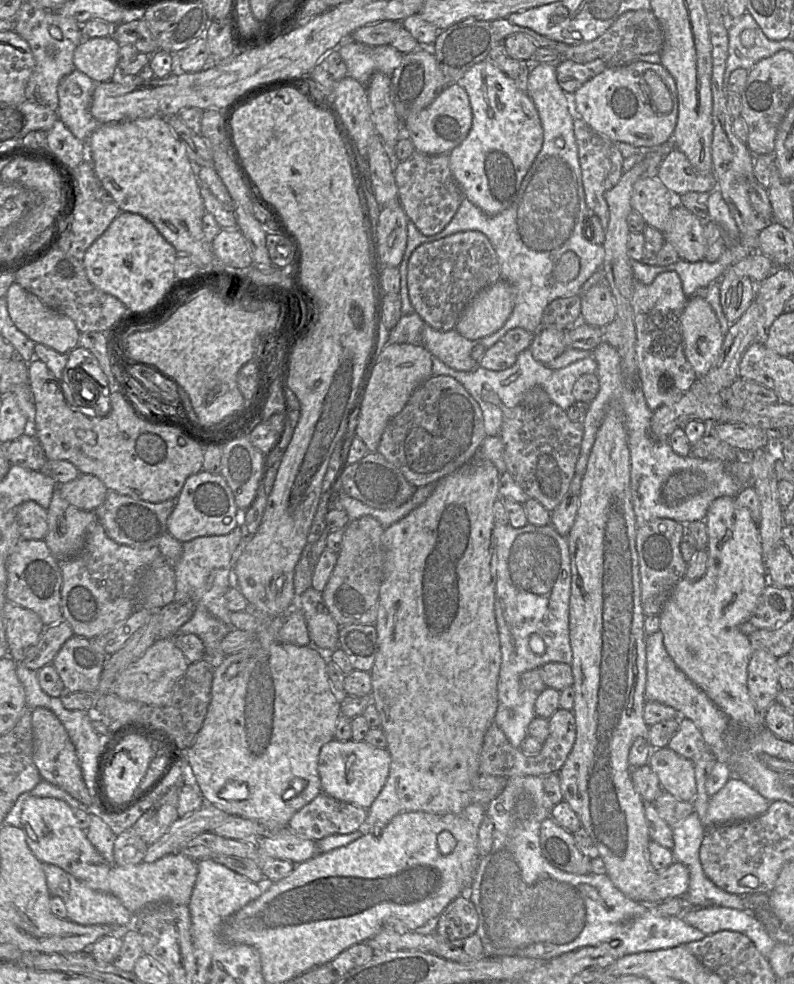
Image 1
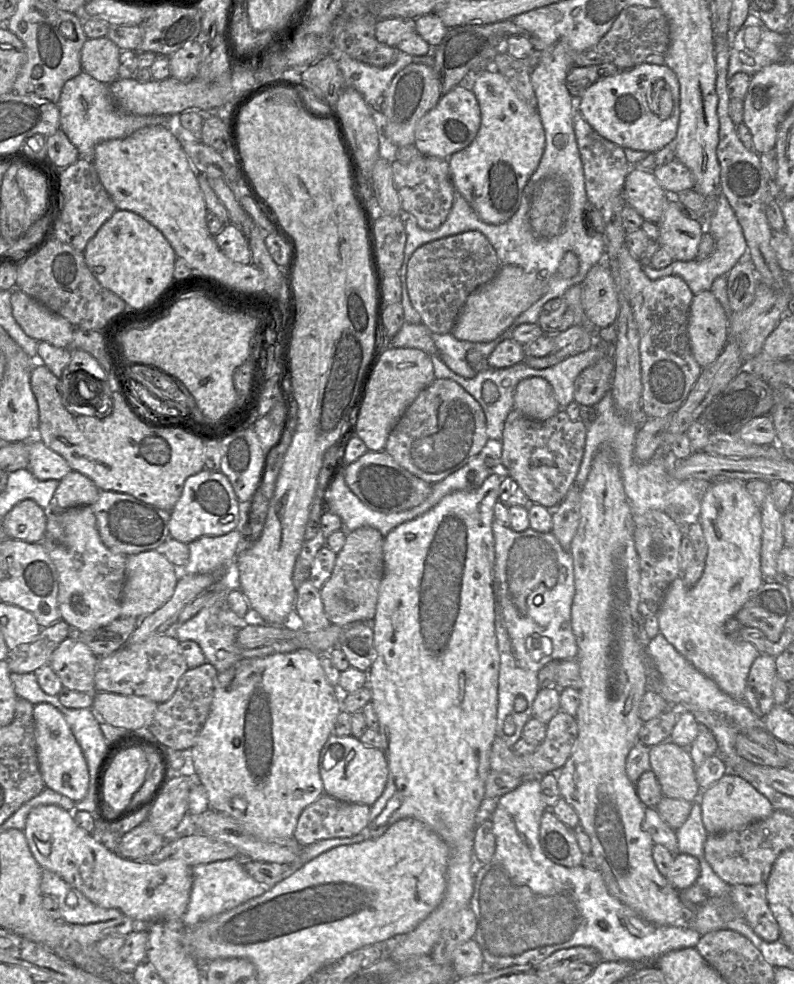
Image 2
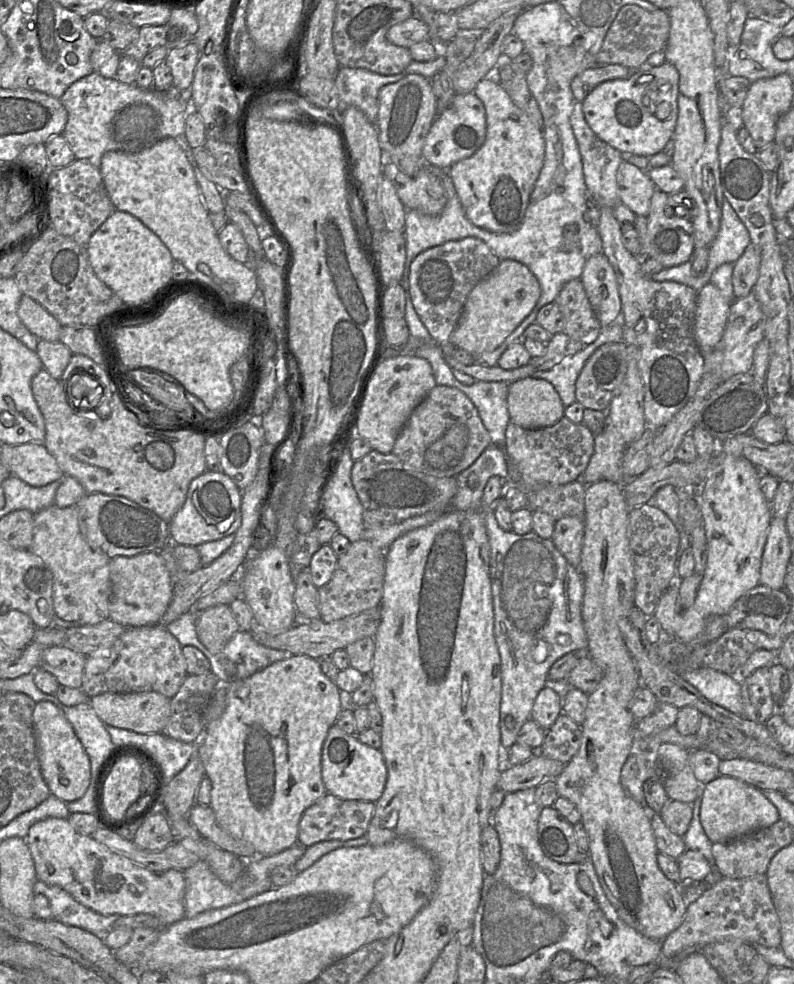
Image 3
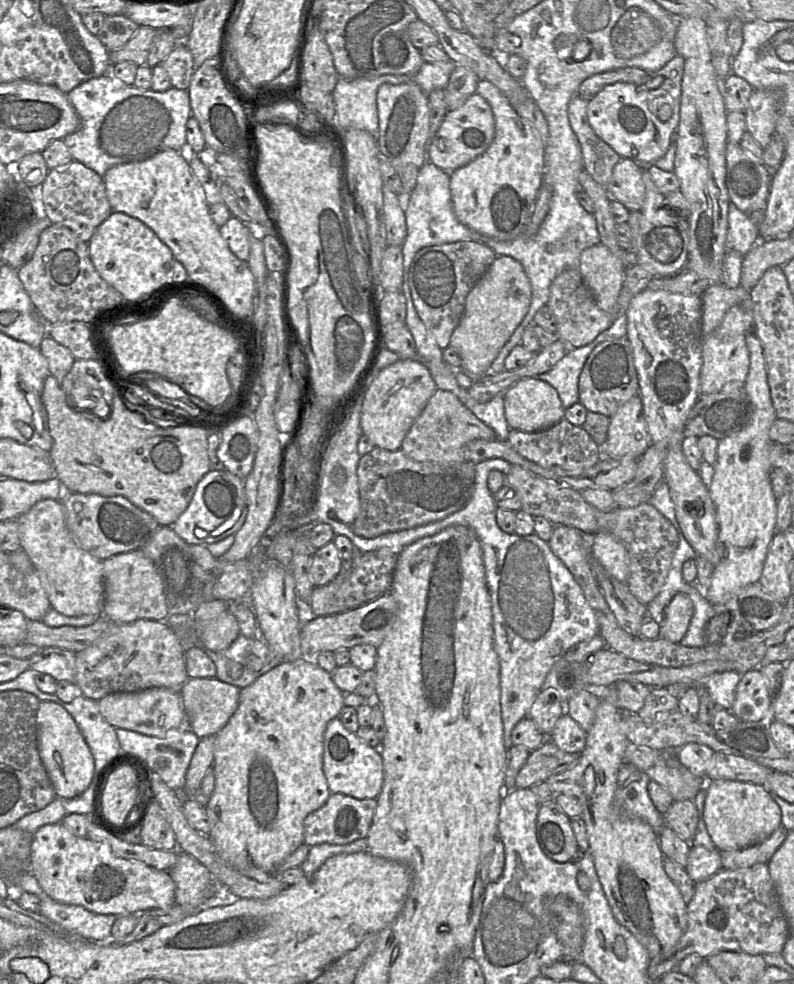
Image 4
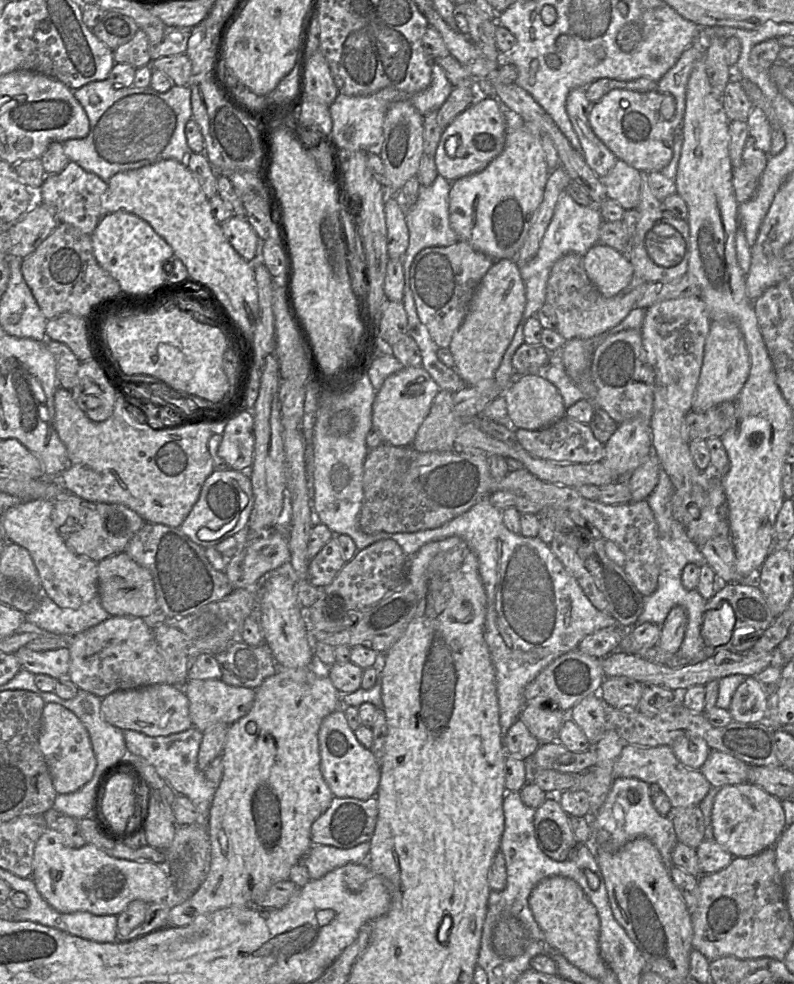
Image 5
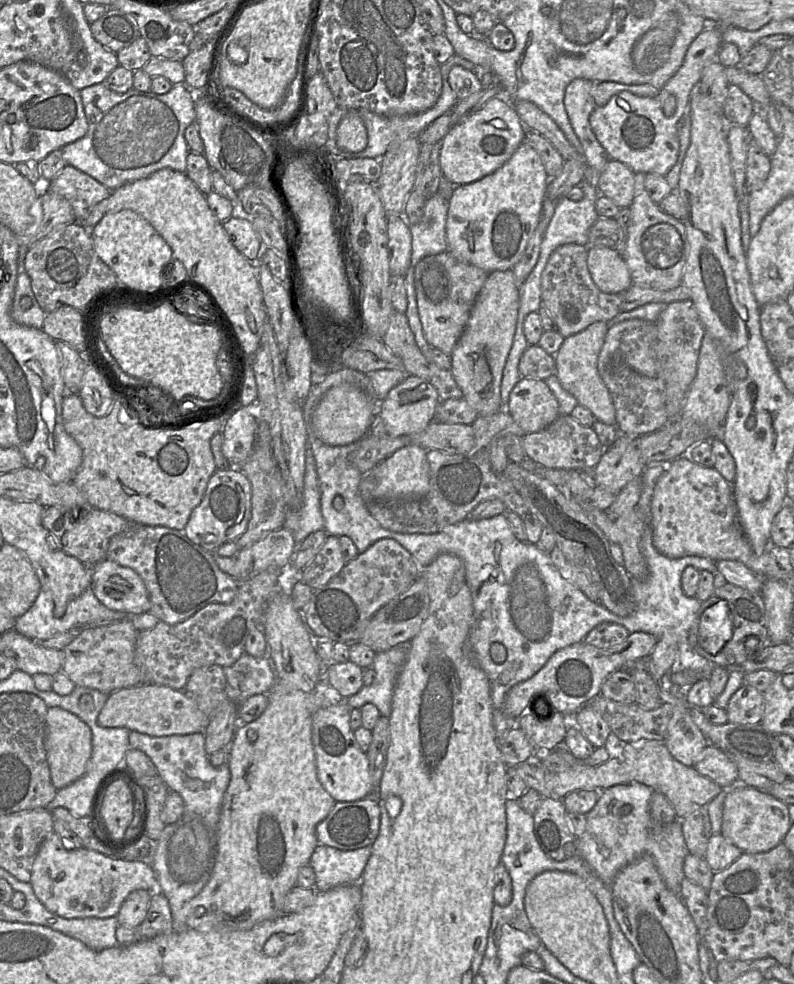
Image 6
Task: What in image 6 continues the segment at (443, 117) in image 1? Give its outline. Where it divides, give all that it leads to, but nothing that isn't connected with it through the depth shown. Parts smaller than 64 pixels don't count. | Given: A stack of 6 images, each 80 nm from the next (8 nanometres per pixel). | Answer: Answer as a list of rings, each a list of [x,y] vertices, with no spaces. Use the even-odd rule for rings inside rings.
[[[492,97],[476,112],[452,126],[442,139],[439,155],[442,175],[454,185],[461,185],[495,172],[525,141],[528,128],[510,101]]]

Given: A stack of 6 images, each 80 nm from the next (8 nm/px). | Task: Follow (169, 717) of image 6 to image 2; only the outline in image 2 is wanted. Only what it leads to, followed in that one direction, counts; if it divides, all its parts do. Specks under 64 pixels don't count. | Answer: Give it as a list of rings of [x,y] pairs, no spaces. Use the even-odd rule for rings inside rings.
[[[110,692],[93,694],[92,709],[101,722],[129,730],[147,730],[158,704],[146,697]]]

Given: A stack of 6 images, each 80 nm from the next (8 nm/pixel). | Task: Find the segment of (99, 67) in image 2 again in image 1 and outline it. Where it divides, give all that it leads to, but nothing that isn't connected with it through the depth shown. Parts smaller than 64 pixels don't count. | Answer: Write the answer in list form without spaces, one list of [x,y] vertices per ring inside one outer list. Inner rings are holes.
[[[112,35],[101,38],[85,38],[73,55],[75,69],[96,83],[113,80],[118,75],[120,46]]]

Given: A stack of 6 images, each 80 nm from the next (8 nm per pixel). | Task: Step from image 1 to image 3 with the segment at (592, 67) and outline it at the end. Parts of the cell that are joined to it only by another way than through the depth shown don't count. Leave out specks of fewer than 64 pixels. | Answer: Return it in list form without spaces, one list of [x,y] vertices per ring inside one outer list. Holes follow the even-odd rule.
[[[606,64],[595,68],[586,69],[576,75],[571,81],[571,90],[575,101],[582,102],[586,96],[599,84],[609,80],[625,79],[633,70],[619,65]]]

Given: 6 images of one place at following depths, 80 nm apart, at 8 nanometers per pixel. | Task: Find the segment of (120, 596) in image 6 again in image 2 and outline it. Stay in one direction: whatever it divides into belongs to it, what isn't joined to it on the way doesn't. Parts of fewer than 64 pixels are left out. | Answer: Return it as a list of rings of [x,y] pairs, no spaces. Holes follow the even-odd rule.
[[[157,550],[127,556],[121,616],[142,619],[162,607],[174,594],[181,571]]]

